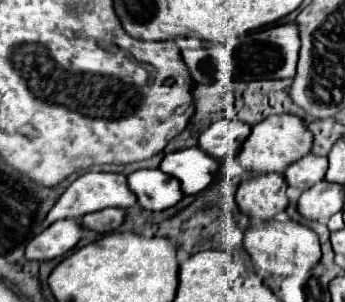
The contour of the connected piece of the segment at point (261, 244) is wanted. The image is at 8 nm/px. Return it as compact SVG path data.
M269 221L269 223L257 223L253 227L247 227L243 237L243 247L251 255L255 267L267 271L273 277L287 277L293 275L297 269L313 269L321 259L321 247L317 235L295 221Z

